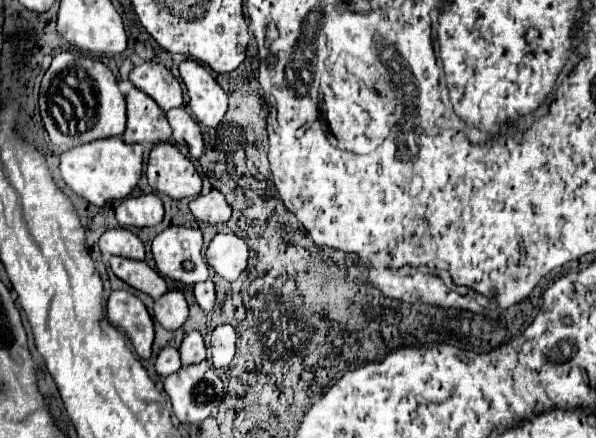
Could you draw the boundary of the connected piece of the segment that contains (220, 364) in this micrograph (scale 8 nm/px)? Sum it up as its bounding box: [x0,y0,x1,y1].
[211,325,237,369]

